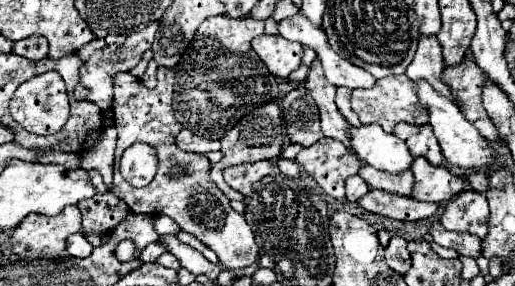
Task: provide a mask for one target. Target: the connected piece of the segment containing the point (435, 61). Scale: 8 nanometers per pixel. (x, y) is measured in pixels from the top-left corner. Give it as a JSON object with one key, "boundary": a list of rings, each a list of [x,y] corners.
{"boundary":[[[423,35],[419,39],[419,49],[415,53],[413,63],[407,67],[407,77],[417,81],[417,79],[425,79],[429,81],[441,95],[447,95],[449,99],[453,99],[449,87],[445,87],[445,83],[441,81],[441,73],[445,69],[443,57],[441,57],[441,47],[435,35]]]}

